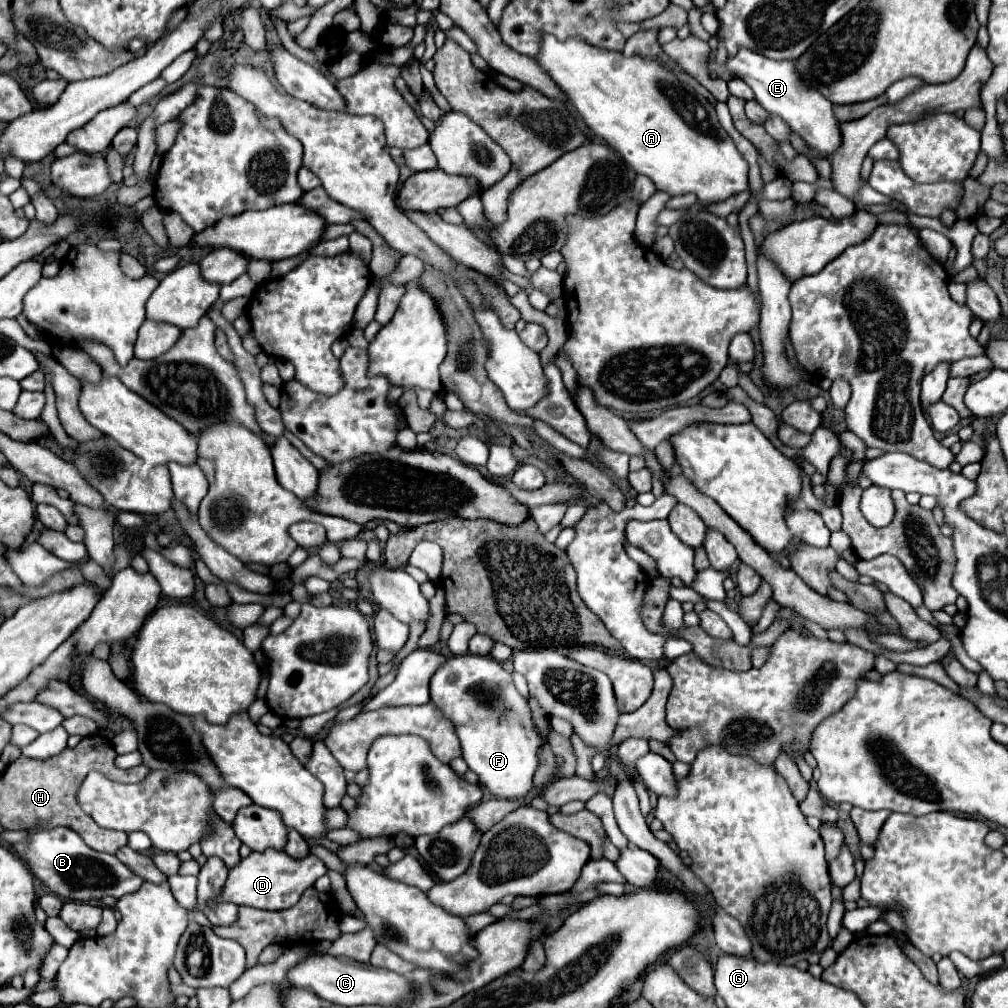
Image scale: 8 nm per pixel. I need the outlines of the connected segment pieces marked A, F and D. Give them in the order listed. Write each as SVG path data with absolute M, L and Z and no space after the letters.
M547 34L543 36L537 62L567 94L591 132L619 152L637 174L651 178L659 192L667 192L669 196L695 194L699 202L713 204L749 190L749 166L739 154L731 136L719 124L711 102L691 86L679 82L673 72L665 70L655 60L641 56L627 58L621 52L599 50L591 44L585 44L581 38L557 42L555 36Z
M461 654L447 658L431 676L431 702L453 722L463 760L497 798L519 800L533 792L533 774L541 736L533 726L527 700L517 692L511 674L491 656Z
M281 850L251 852L247 858L241 858L239 864L229 868L227 882L209 904L215 906L217 902L231 902L237 906L251 906L259 910L285 910L293 906L301 898L301 894L311 888L323 874L327 874L325 864L311 854L303 860L295 860Z

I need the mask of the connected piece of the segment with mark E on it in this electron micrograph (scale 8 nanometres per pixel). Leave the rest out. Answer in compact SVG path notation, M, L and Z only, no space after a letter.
M743 48L727 60L727 68L733 76L741 78L753 90L755 100L769 114L781 116L791 126L791 130L805 140L809 148L817 150L825 158L831 158L837 152L843 138L841 138L839 120L833 114L833 104L825 96L821 96L817 90L803 86L803 80L799 78L799 74L795 74L793 60L779 62L779 60L771 60L771 58L765 58L763 54Z

